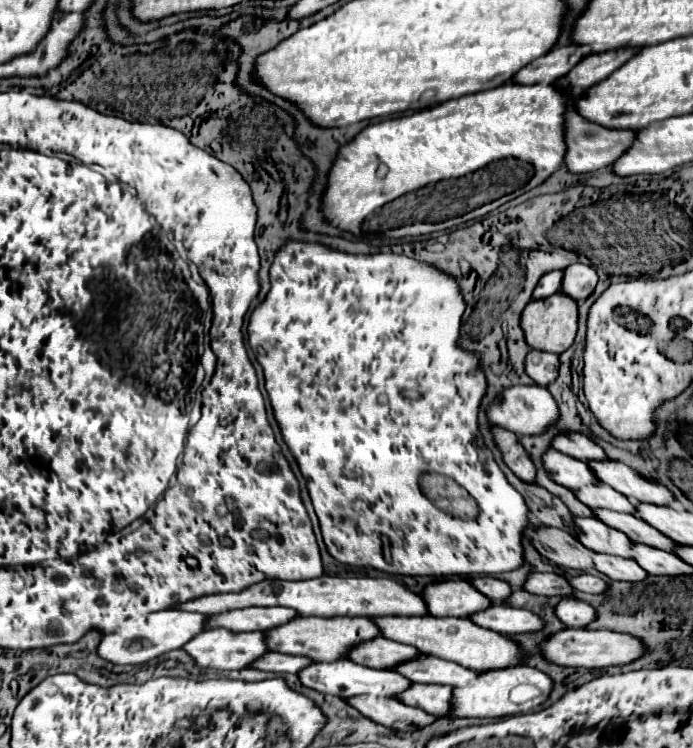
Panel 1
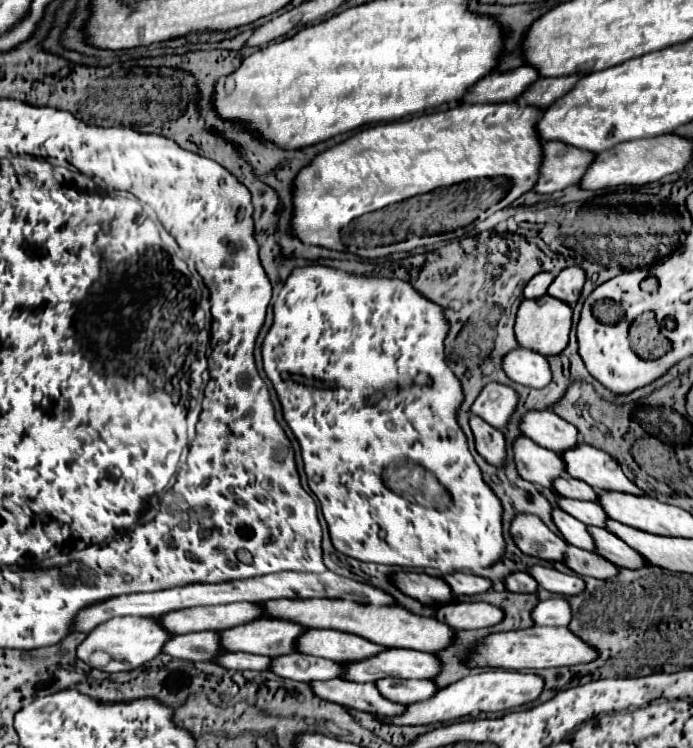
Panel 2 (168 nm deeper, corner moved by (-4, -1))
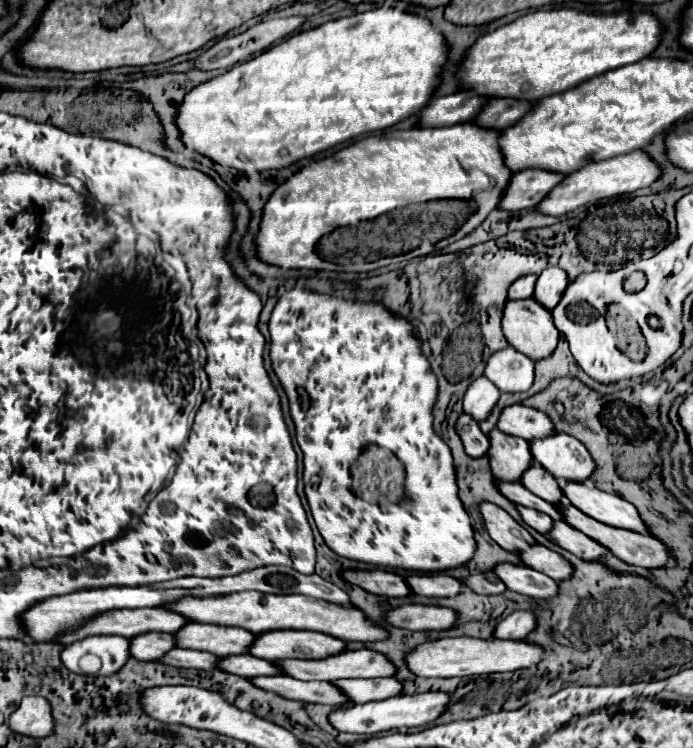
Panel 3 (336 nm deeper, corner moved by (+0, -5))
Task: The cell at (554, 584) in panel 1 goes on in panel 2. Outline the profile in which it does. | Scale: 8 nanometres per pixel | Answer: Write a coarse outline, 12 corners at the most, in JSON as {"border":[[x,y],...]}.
{"border":[[526,572],[504,578],[508,592],[538,592],[538,584]]}

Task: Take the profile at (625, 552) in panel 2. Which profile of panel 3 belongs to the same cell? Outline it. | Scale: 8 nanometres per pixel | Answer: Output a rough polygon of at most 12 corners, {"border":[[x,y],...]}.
{"border":[[554,522],[550,540],[586,562],[608,556],[608,548],[566,522]]}

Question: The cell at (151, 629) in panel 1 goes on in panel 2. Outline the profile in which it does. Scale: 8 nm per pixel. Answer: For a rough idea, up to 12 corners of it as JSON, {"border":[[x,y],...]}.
{"border":[[112,618],[76,648],[138,668],[160,654],[170,634],[156,618]]}

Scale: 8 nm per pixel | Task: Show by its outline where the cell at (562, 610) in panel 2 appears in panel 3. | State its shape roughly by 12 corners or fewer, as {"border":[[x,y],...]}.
{"border":[[516,610],[496,626],[496,638],[522,640],[538,626],[534,610]]}

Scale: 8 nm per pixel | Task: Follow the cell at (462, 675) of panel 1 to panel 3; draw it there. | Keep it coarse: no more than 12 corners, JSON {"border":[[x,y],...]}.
{"border":[[376,650],[322,660],[278,660],[298,680],[390,678],[392,660]]}

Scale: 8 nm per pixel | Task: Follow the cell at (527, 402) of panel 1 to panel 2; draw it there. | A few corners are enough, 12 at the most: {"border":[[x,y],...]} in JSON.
{"border":[[486,384],[472,412],[494,428],[506,426],[518,394]]}

